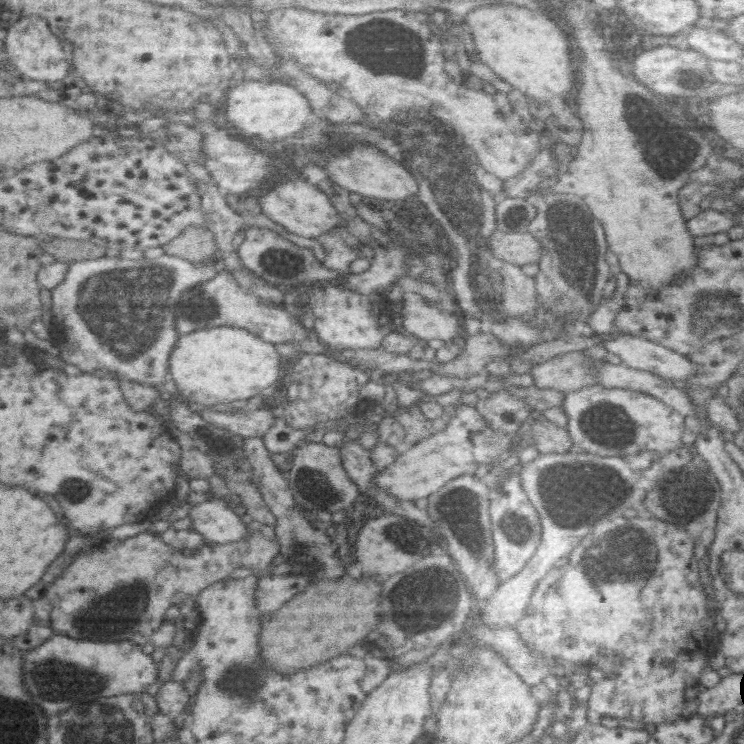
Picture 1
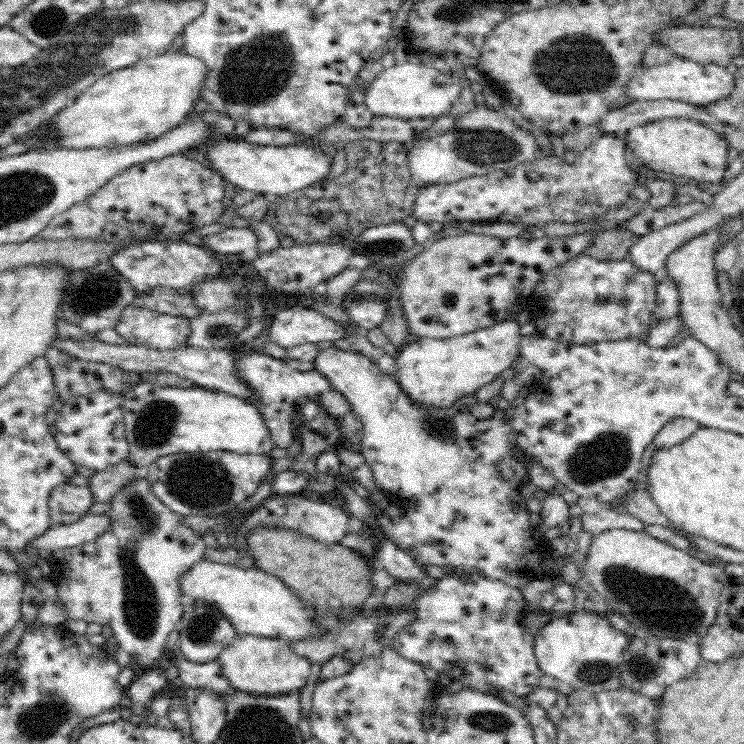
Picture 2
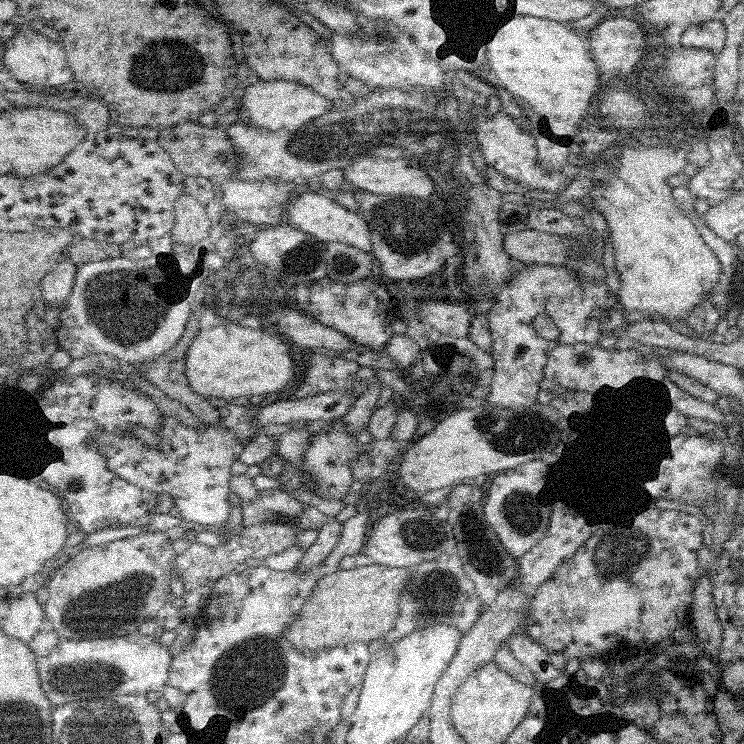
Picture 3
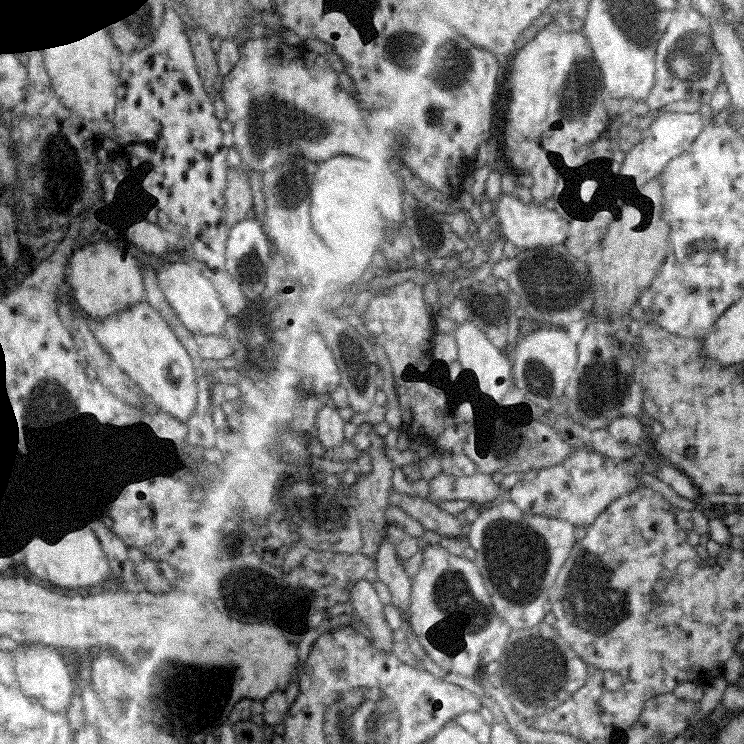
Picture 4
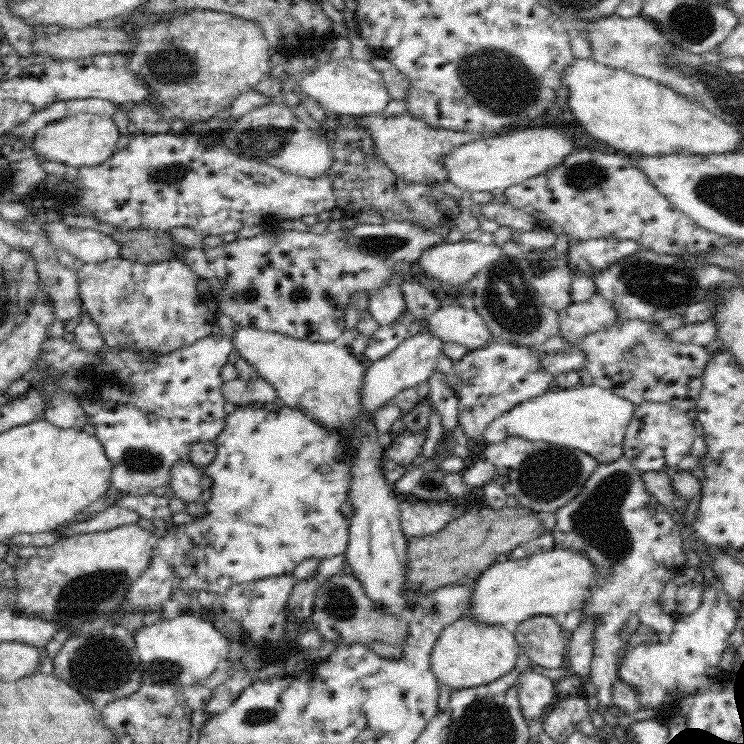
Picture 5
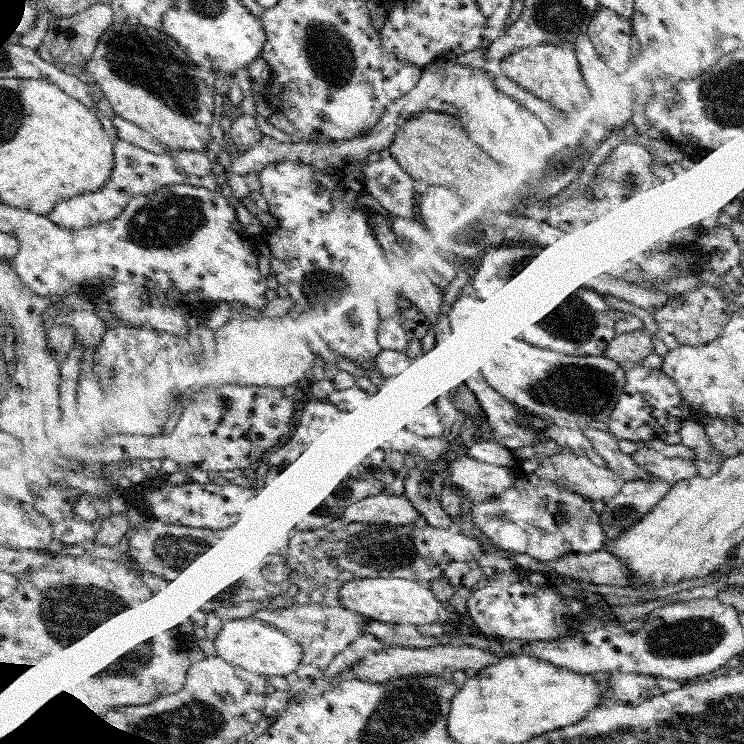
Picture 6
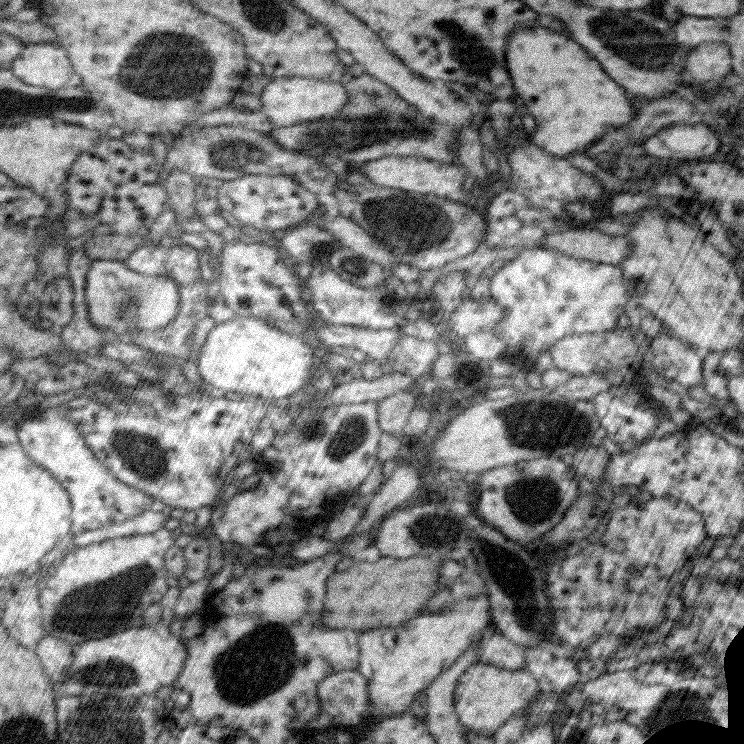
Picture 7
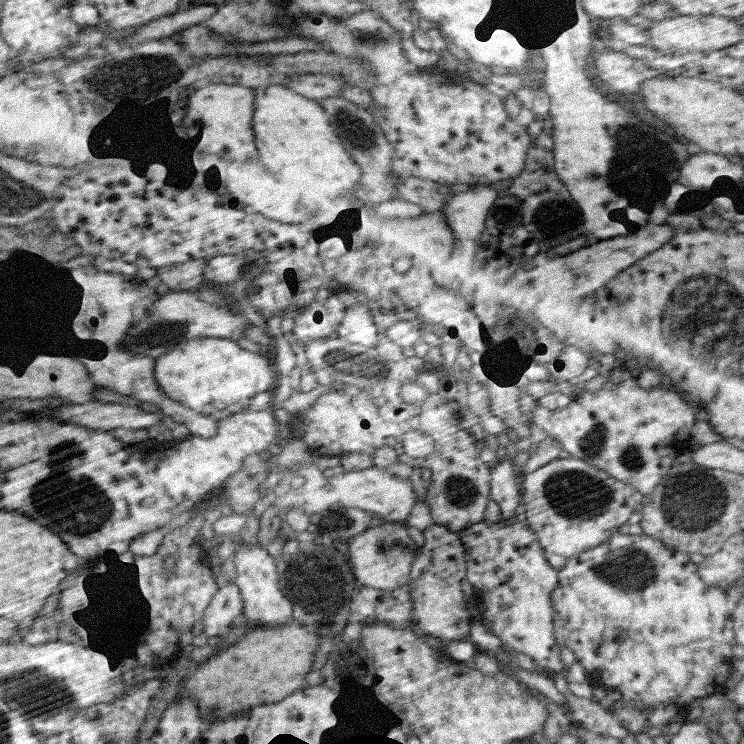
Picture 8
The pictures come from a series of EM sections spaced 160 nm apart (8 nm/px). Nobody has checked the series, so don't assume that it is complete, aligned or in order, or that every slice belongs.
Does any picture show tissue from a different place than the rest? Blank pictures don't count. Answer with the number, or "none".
none

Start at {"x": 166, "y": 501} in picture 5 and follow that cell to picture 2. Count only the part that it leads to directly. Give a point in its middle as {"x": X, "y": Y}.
{"x": 636, "y": 502}

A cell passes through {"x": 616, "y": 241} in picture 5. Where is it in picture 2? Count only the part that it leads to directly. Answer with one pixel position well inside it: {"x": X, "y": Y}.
{"x": 147, "y": 264}

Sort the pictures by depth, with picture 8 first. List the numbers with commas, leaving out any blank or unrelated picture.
8, 4, 1, 3, 7, 6, 2, 5

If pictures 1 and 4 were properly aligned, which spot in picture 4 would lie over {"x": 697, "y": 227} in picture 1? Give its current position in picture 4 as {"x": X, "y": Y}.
{"x": 270, "y": 720}

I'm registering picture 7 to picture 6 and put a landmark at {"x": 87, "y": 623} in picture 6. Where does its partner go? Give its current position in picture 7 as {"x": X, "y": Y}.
{"x": 171, "y": 61}

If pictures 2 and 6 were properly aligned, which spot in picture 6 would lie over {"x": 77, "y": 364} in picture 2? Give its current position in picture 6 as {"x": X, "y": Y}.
{"x": 658, "y": 465}

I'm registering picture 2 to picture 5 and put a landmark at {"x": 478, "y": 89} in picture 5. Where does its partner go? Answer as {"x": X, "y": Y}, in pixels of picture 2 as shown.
{"x": 265, "y": 89}

